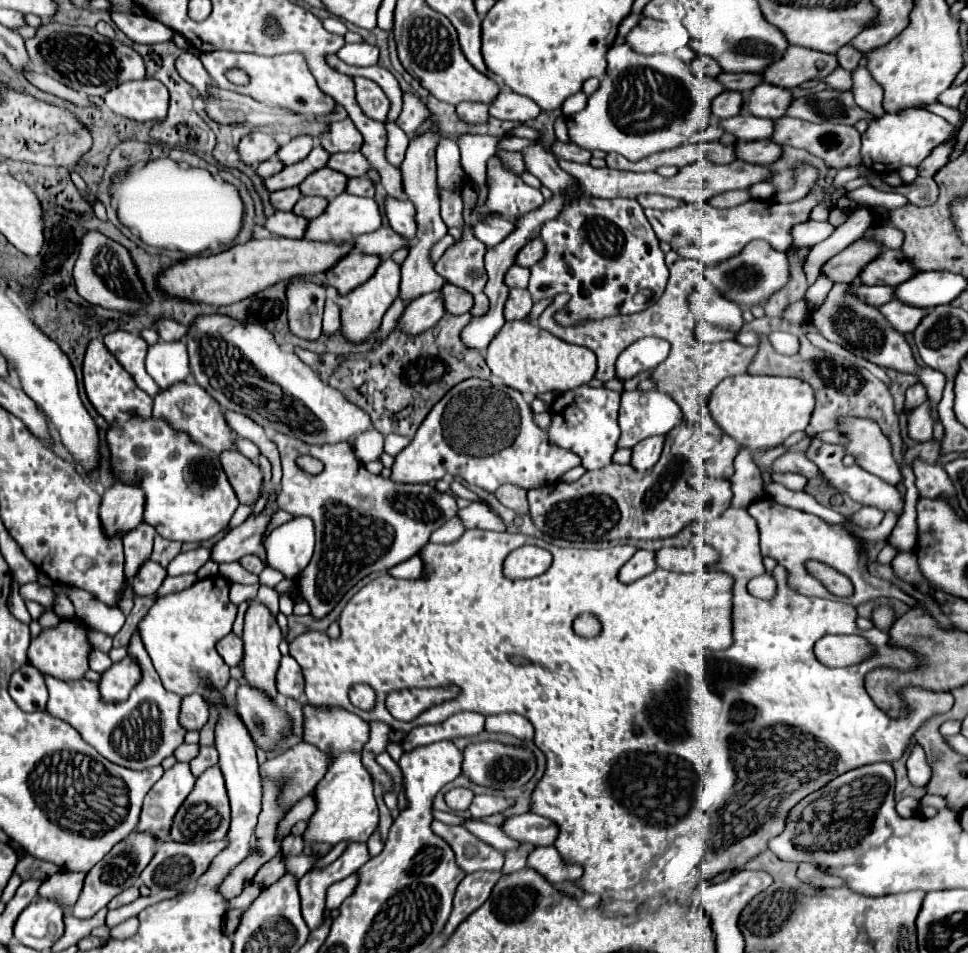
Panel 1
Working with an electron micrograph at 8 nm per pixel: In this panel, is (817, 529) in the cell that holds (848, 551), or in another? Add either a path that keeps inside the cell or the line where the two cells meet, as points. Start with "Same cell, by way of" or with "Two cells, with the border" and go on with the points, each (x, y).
Same cell, by way of (831, 544)

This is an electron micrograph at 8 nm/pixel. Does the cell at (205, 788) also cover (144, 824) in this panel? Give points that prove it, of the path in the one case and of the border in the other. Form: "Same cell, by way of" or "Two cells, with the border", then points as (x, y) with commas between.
Two cells, with the border (169, 838), (174, 816), (188, 797), (188, 794), (194, 789), (197, 779)

